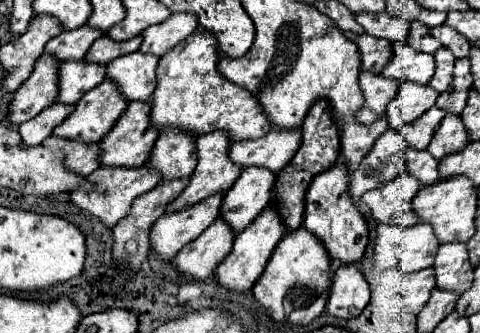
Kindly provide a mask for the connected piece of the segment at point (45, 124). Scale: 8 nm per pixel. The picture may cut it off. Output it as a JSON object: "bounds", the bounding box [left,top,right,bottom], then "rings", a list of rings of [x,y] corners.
{"bounds":[19,102,75,146],"rings":[[[55,102],[49,108],[45,108],[39,116],[23,122],[19,126],[19,134],[21,134],[21,138],[25,140],[27,146],[37,146],[45,138],[49,138],[51,132],[53,132],[53,128],[59,126],[73,110],[75,110],[75,106]]]}

